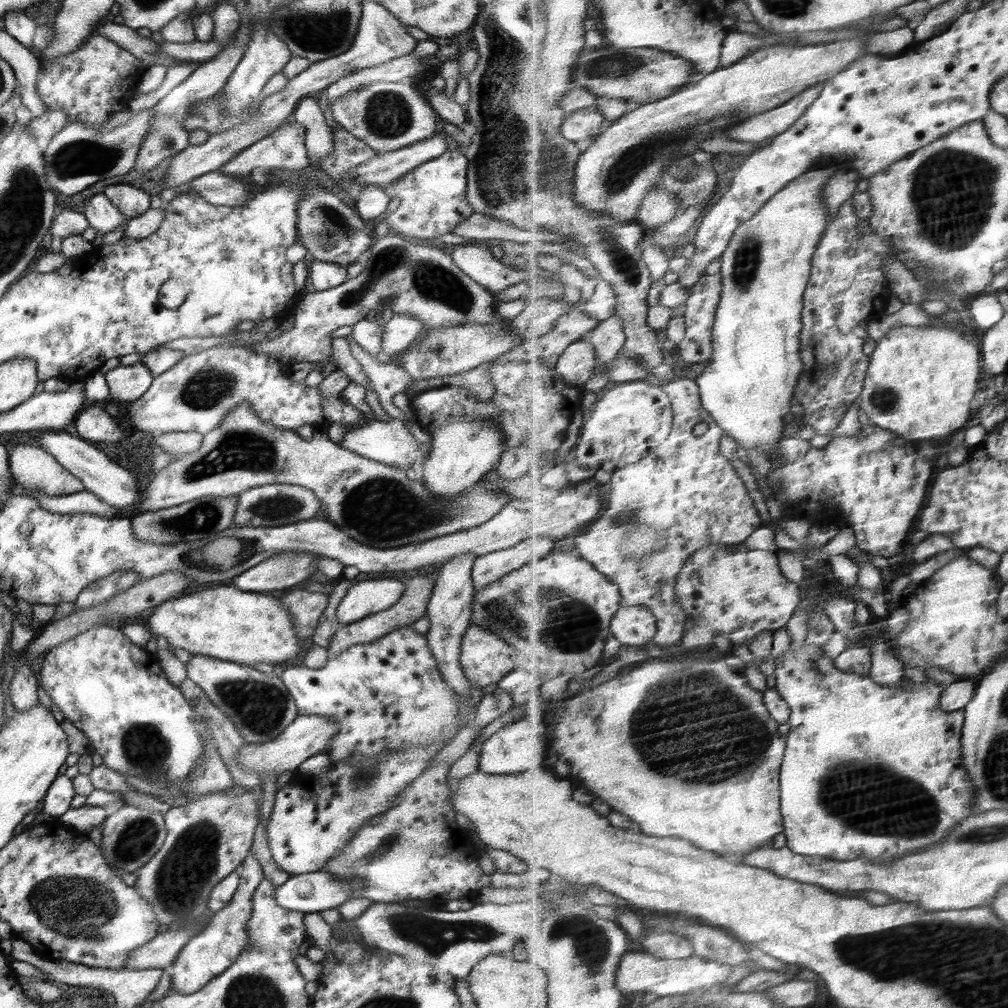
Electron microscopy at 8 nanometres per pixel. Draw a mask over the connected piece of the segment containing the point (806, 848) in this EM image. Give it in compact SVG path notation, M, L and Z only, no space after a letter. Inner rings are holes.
M816 646L800 651L796 651L792 647L789 652L784 654L784 658L780 662L775 663L777 666L775 670L776 688L793 710L789 720L791 730L787 738L785 763L781 773L781 792L782 800L784 800L784 834L787 837L787 846L794 852L810 856L822 855L840 860L858 860L874 856L874 860L878 860L878 862L894 864L898 860L905 859L906 856L910 856L912 851L918 851L918 848L926 848L944 841L954 833L954 830L957 830L958 826L961 826L961 823L964 823L966 818L976 815L977 806L974 805L977 804L979 796L977 784L969 770L964 768L966 710L948 712L942 708L941 698L947 687L942 682L937 682L934 675L929 677L928 681L912 685L911 689L884 686L878 684L878 681L875 681L870 674L846 672L837 668L825 648ZM884 834L910 834L910 836L894 836L894 844L882 844L884 838L880 838L880 842L878 842L878 836L884 836Z

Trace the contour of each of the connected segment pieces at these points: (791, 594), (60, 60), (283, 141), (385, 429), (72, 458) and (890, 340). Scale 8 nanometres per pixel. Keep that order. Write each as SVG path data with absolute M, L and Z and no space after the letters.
M710 544L702 548L678 576L677 582L678 600L681 601L690 616L690 630L683 638L683 647L698 648L714 643L714 638L722 634L734 643L752 646L754 639L762 635L764 631L774 631L774 634L787 627L794 618L804 599L800 583L793 583L782 572L778 550L750 550L742 544Z
M92 34L82 48L42 61L37 76L37 92L49 111L62 109L70 121L82 121L92 127L102 127L114 112L126 108L133 97L144 64L125 48L120 48L106 36Z
M288 121L280 125L268 136L262 137L258 142L247 146L234 158L228 160L222 166L222 172L235 179L249 178L253 168L288 168L288 170L302 170L302 168L313 165L304 146L304 135L306 128L295 121Z
M398 418L390 422L371 420L368 424L363 423L361 426L347 430L338 446L390 467L408 466L408 464L422 465L427 456L428 446L423 443L419 444L404 423Z
M46 432L40 440L40 447L54 455L58 463L82 481L86 491L96 494L102 502L124 510L132 506L136 500L140 500L142 492L138 489L139 483L132 475L132 471L112 461L104 452L87 443L85 439L68 433Z
M899 326L884 332L870 356L870 370L861 394L861 406L868 412L871 421L887 430L900 432L908 440L946 438L966 426L972 412L972 402L978 394L982 380L983 350L973 341L969 331L934 326Z

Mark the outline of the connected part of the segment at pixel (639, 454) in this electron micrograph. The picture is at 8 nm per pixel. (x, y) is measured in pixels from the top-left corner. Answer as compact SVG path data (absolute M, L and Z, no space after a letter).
M645 379L617 383L596 403L592 417L584 421L576 463L594 471L605 467L621 469L640 462L669 439L674 422L673 400L662 385L654 386Z

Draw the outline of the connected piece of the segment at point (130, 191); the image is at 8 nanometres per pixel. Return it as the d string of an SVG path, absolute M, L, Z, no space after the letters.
M128 183L108 185L103 193L122 214L136 218L150 208L150 195Z

